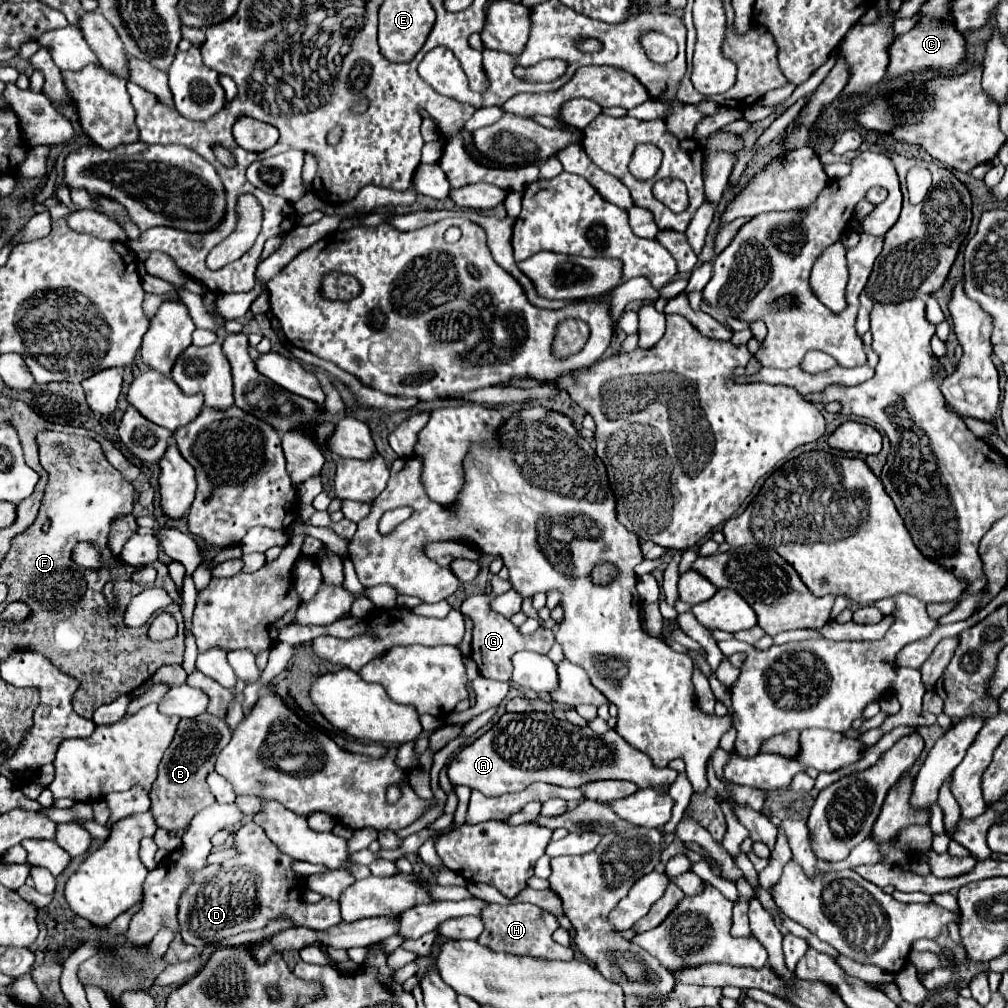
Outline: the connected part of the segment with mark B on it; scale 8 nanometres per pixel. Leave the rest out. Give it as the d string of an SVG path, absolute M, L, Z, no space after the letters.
M203 713L193 719L183 719L179 723L177 735L159 763L159 777L151 787L151 811L159 827L167 831L187 829L189 821L201 809L215 803L215 797L209 791L205 779L213 771L217 755L229 741L231 741L231 729L225 723L225 717Z

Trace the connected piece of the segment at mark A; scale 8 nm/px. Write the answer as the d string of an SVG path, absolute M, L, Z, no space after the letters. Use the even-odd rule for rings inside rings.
M531 711L505 713L493 729L459 751L449 763L449 779L451 783L477 789L487 797L497 797L523 791L537 781L561 787L581 787L601 779L625 779L641 789L665 787L677 779L677 771L655 767L645 753L633 749L615 729L603 733L601 739L589 727L579 727L567 719L559 721L553 715Z

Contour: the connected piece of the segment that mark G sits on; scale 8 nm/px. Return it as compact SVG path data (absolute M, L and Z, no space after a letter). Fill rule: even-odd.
M497 574L493 575L491 579L491 592L488 595L473 595L473 597L467 597L461 605L461 613L463 615L469 615L475 623L473 627L473 643L471 643L471 657L473 661L477 663L479 667L479 673L487 679L493 679L493 681L509 681L511 679L511 655L517 653L517 651L537 651L537 653L549 653L555 637L553 637L553 631L551 629L545 629L545 627L539 627L533 635L521 635L519 629L509 621L505 619L503 615L495 613L489 609L489 598L493 599L512 588L508 580L502 580Z

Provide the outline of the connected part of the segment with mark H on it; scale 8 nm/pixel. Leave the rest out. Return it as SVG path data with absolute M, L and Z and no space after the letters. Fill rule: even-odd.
M529 903L489 905L487 911L483 911L481 917L485 921L485 931L477 941L491 947L493 951L507 951L507 953L515 953L515 955L535 955L535 957L561 959L561 961L573 959L573 949L571 947L557 945L551 939L551 935L555 931L555 925L559 925L557 917L539 909L537 905L529 905Z

